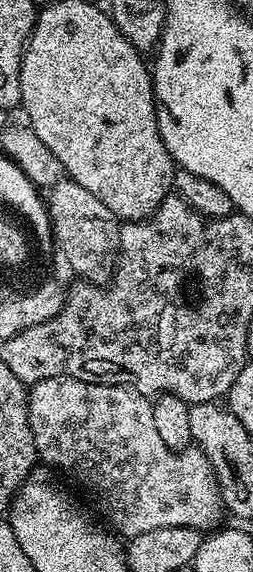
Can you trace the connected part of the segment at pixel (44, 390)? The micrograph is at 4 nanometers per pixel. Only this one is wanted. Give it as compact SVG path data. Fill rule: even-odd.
M70 376L40 380L28 389L28 394L29 425L38 457L50 469L58 468L66 472L97 503L98 510L105 515L104 523L114 533L132 538L147 534L147 530L159 530L167 526L209 530L223 516L217 476L205 453L196 446L173 451L159 438L150 397L142 396L129 386L92 384Z

